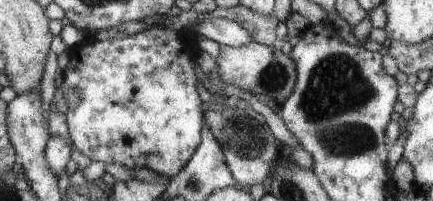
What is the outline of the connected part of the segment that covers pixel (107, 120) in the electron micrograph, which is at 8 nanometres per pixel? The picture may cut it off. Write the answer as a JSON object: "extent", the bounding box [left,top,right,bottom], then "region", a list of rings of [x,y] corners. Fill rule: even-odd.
{"extent":[53,25,205,177],"region":[[[153,25],[131,37],[114,37],[97,41],[88,38],[69,49],[69,63],[62,71],[63,83],[55,91],[53,109],[65,116],[74,148],[92,161],[121,164],[125,168],[148,168],[151,172],[173,177],[191,160],[201,142],[205,125],[205,109],[197,88],[195,74],[200,36],[189,31],[173,31]],[[69,87],[79,91],[79,105],[71,109],[65,103]]]}

